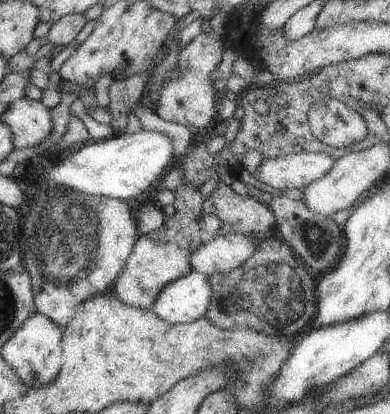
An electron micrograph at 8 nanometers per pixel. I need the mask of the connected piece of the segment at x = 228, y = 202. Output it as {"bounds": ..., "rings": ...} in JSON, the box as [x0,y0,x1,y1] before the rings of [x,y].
{"bounds":[203,180,276,237],"rings":[[[223,180],[203,201],[203,217],[210,213],[222,221],[216,235],[236,232],[263,237],[276,223],[268,205],[248,195],[241,196]]]}

